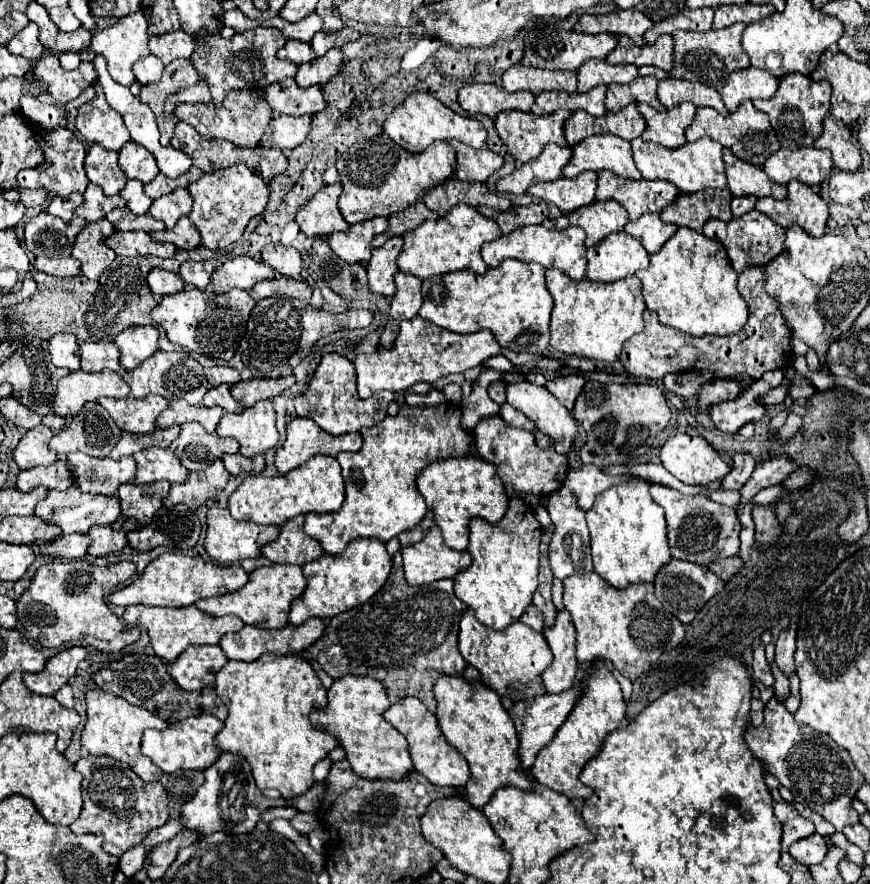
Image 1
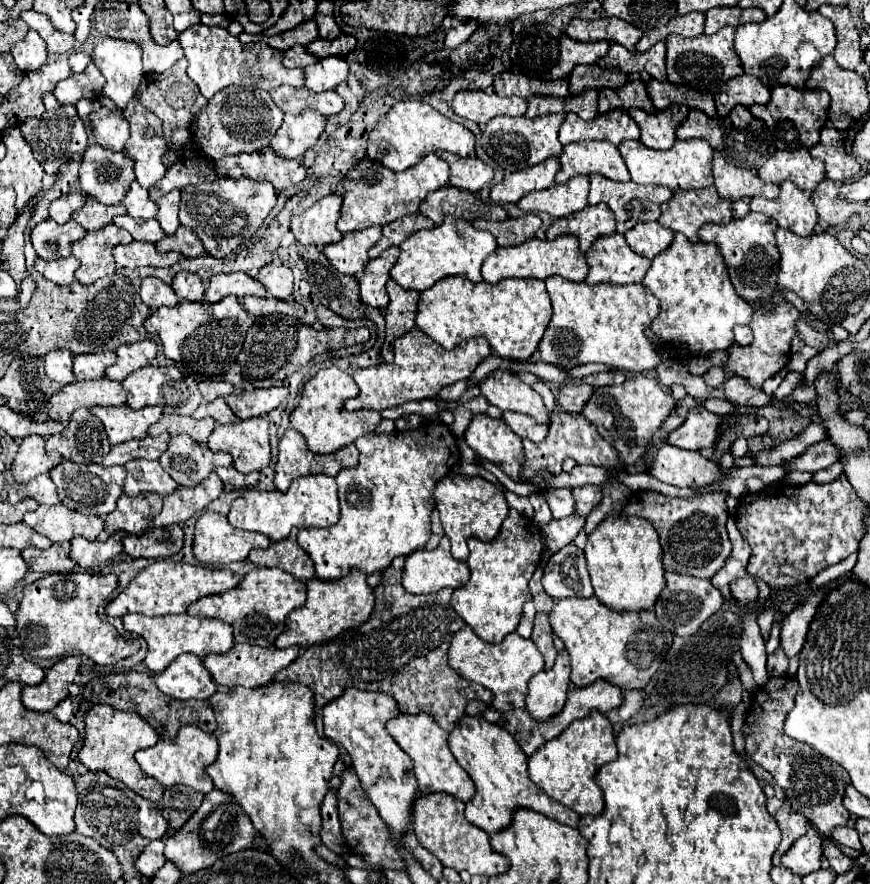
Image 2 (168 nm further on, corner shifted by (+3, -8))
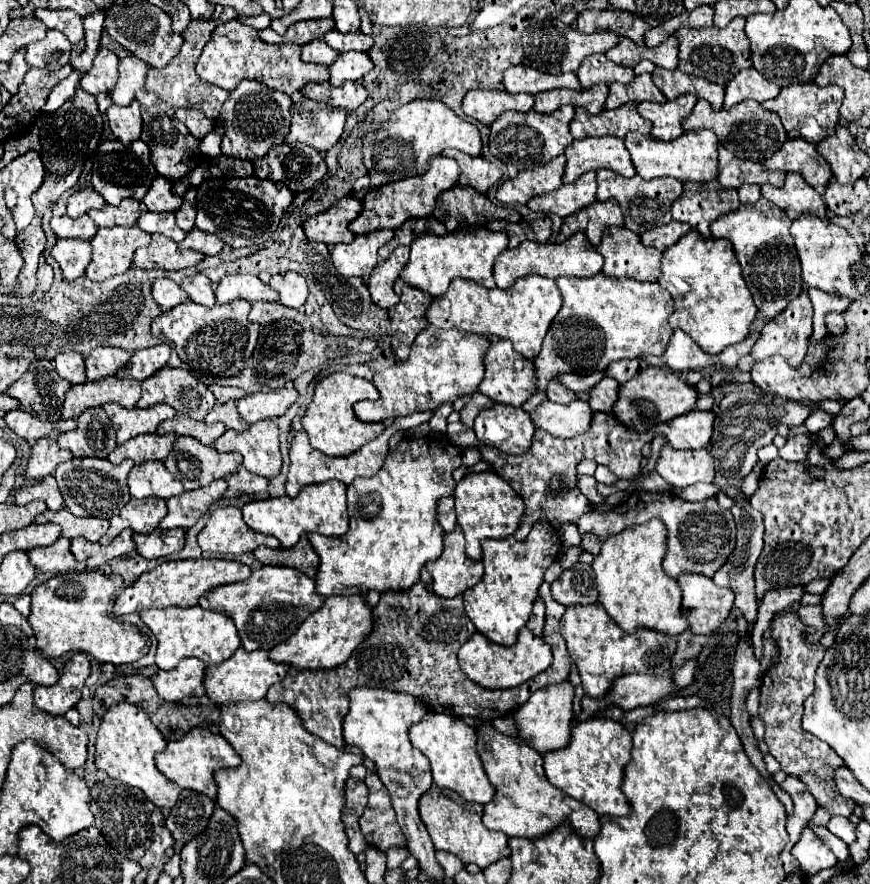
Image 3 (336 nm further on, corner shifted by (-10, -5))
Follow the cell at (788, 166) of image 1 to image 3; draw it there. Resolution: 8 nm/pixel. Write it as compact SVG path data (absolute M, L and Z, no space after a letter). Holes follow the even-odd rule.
M799 137L787 139L785 145L765 161L765 167L801 173L803 179L817 189L823 189L833 177L829 165L817 153L817 147L809 141L801 141Z

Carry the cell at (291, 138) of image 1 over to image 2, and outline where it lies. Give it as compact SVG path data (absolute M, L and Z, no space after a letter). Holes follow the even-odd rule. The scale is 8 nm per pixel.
M304 112L300 116L284 116L282 126L270 140L270 148L284 158L300 158L324 132L326 118L318 112Z

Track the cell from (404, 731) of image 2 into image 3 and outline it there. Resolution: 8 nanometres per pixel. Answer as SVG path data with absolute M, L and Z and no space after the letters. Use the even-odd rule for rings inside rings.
M429 713L419 723L415 723L409 729L411 745L417 747L429 761L433 771L433 781L441 789L451 789L459 793L465 801L481 803L485 805L489 799L493 799L495 789L491 781L487 779L481 759L477 755L477 733L473 727L465 725L457 717L449 717L445 713Z

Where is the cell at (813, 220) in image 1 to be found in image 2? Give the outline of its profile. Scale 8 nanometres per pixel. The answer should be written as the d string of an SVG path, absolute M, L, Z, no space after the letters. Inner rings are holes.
M792 182L780 184L780 196L776 200L768 200L764 196L752 198L750 208L754 212L772 216L780 228L792 230L798 236L812 236L814 226L818 222L818 214L812 200Z

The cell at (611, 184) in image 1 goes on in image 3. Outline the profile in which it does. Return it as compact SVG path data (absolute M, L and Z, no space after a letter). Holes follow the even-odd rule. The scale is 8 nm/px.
M609 169L597 171L597 201L607 201L609 197L619 201L619 207L623 211L625 227L635 233L645 233L645 229L655 229L657 225L665 225L671 221L671 205L673 201L683 193L681 181L673 177L661 177L653 181L645 181L639 175L633 177L621 177Z

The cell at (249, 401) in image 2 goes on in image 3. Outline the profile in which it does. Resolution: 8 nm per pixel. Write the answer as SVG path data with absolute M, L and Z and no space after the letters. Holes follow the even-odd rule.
M277 389L271 393L253 393L237 401L241 419L245 423L257 423L263 419L281 417L299 397L295 389Z

